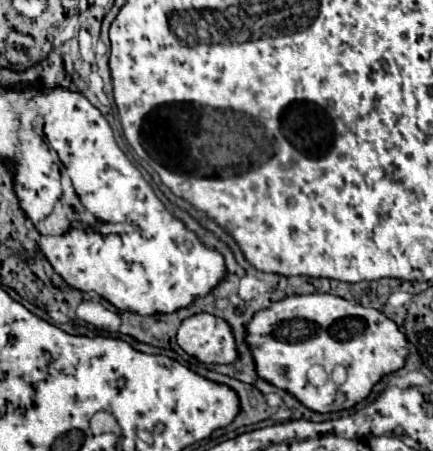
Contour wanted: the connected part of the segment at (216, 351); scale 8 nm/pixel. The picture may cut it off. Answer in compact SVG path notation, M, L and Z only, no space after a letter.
M200 314L182 322L178 346L206 364L230 364L238 358L230 326L214 316Z

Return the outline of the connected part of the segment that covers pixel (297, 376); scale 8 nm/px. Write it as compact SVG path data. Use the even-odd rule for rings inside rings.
M302 294L302 296L288 296L280 302L270 304L264 310L254 312L250 322L246 324L246 342L254 344L252 348L252 358L256 372L262 380L270 382L276 388L286 390L292 394L296 400L300 400L308 410L312 412L338 412L352 408L354 404L362 402L372 386L388 372L398 370L404 364L406 358L406 338L398 330L396 322L386 318L384 314L364 308L356 302L348 302L340 296L332 294ZM312 366L322 366L324 372L328 374L326 384L314 386L308 382L308 370ZM336 368L342 368L346 372L342 382L336 382L332 372Z

